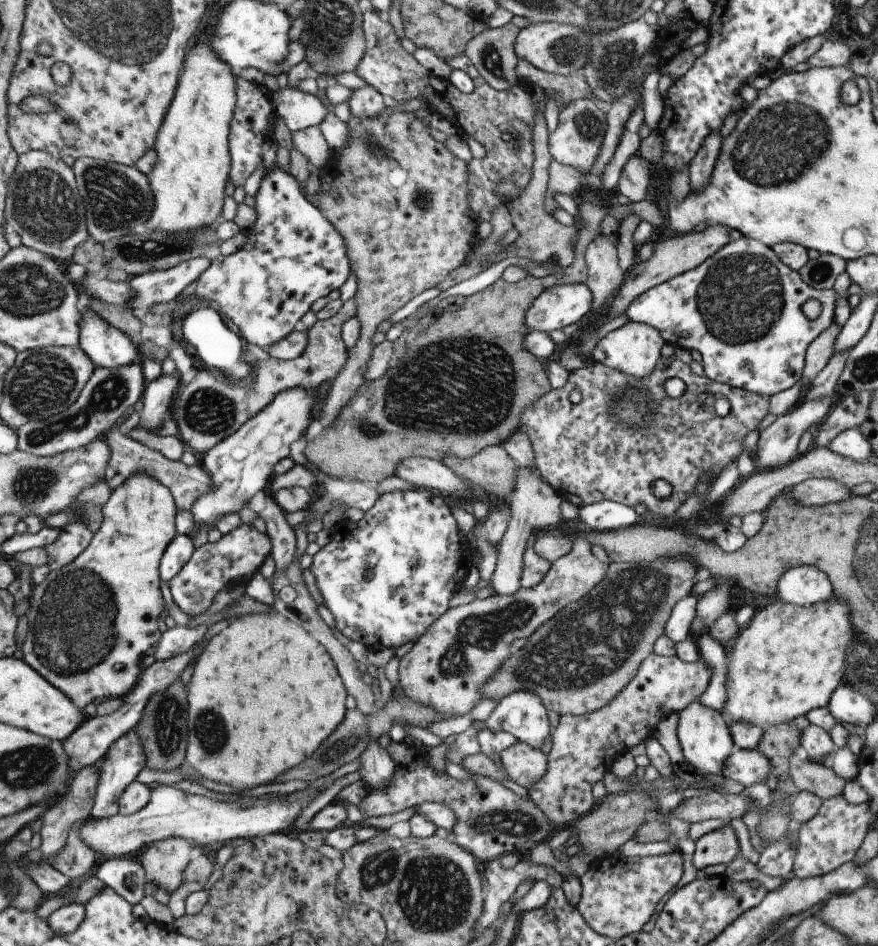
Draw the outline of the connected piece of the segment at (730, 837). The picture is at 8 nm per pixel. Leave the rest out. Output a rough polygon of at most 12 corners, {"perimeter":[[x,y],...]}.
{"perimeter":[[730,825],[694,841],[692,864],[727,865],[739,855]]}

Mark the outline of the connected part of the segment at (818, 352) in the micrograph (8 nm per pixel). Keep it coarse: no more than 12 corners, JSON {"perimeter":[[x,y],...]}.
{"perimeter":[[835,320],[822,330],[804,354],[804,394],[811,379],[833,356],[840,331]]}

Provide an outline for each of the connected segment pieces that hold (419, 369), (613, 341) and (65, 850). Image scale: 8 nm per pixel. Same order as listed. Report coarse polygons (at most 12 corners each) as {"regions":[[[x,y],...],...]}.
{"regions":[[[494,280],[413,336],[308,461],[380,483],[502,445],[549,392],[543,290]],[[630,320],[605,334],[591,359],[647,378],[663,338]],[[72,826],[52,865],[71,880],[94,874],[101,860]]]}

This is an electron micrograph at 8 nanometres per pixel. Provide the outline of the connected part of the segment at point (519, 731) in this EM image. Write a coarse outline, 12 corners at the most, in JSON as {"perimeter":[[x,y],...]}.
{"perimeter":[[514,690],[482,726],[540,749],[549,736],[537,693]]}

